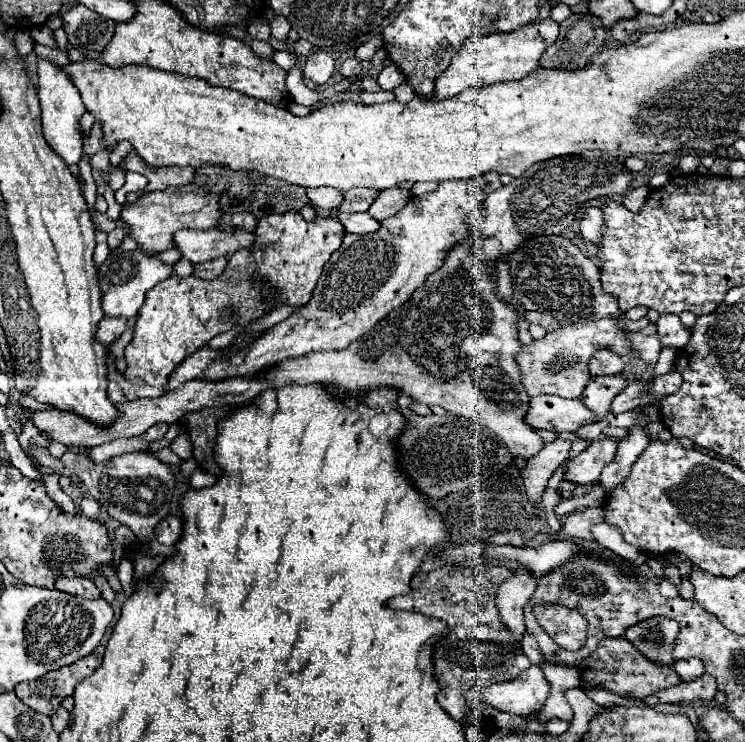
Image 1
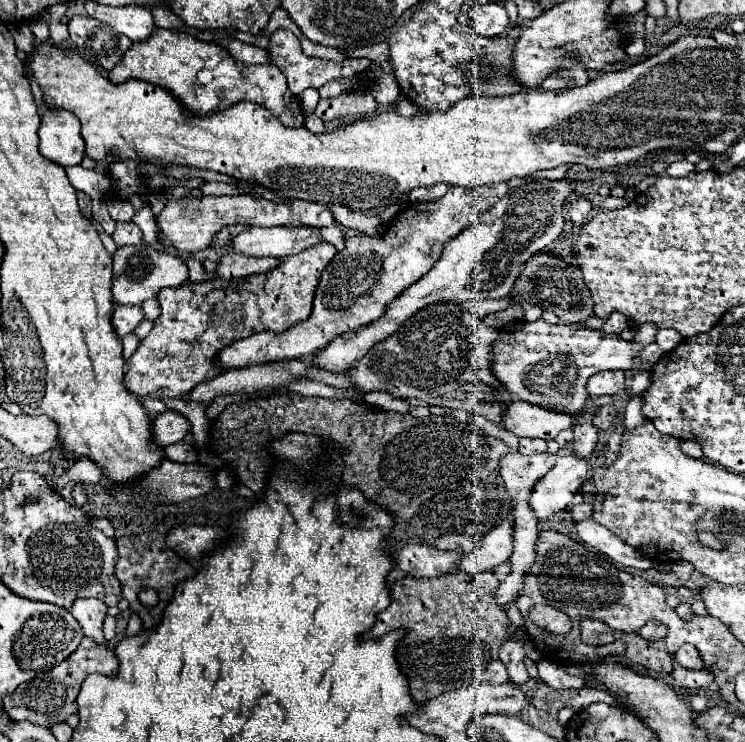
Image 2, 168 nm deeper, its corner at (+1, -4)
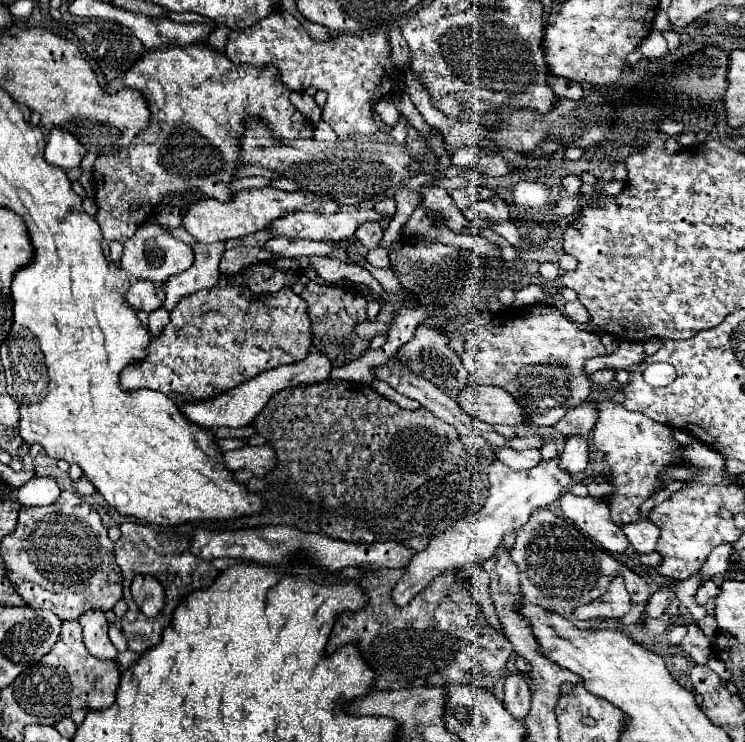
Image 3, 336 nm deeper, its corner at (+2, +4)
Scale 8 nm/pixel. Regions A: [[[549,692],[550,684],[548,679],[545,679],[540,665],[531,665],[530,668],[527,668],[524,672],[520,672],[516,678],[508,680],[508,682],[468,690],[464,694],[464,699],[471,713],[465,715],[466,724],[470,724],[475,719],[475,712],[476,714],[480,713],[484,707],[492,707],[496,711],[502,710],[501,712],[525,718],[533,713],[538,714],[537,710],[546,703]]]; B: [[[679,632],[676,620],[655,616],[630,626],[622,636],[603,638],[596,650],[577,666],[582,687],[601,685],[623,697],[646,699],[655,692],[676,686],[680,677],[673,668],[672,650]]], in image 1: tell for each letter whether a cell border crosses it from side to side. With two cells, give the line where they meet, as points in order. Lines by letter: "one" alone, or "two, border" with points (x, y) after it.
A: one
B: two, border (622, 635), (650, 660), (658, 664), (672, 665)

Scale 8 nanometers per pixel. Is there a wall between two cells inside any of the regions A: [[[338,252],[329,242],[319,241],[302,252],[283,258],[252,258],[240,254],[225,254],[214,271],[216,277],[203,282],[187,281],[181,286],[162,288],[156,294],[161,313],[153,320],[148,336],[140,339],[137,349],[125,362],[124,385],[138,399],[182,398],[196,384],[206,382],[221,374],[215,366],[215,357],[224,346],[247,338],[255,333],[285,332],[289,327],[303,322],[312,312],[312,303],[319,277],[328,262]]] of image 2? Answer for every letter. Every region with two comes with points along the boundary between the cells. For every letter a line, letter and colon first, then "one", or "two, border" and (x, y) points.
A: two, border (280, 259), (277, 265), (266, 271), (230, 279), (215, 277)

